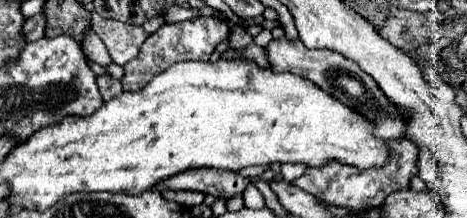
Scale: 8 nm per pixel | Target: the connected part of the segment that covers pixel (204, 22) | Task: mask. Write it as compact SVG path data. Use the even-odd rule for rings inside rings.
M202 17L202 19L190 19L184 23L166 23L156 33L148 35L146 41L140 47L138 57L128 61L124 65L124 75L120 79L124 91L140 91L154 75L164 71L166 67L174 65L176 61L210 61L216 45L226 39L228 25L220 21L218 17Z

